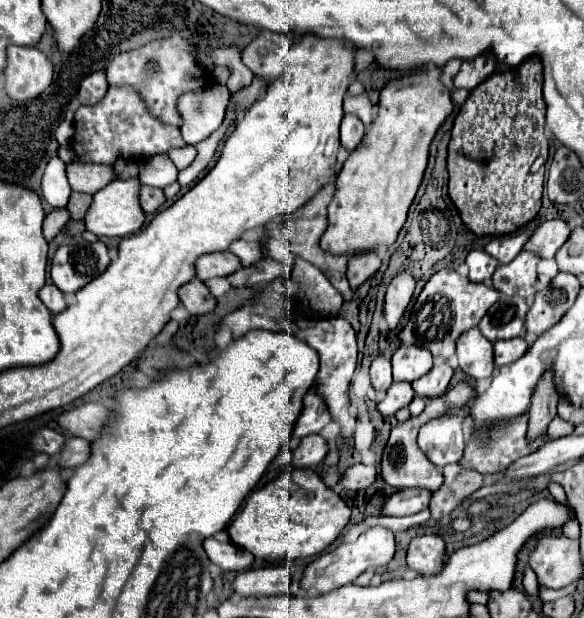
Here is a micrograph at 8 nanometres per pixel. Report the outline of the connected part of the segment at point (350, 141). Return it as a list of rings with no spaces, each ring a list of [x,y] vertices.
[[[344,114],[342,124],[340,124],[340,142],[346,150],[354,150],[364,138],[364,124],[352,116],[352,114]]]

